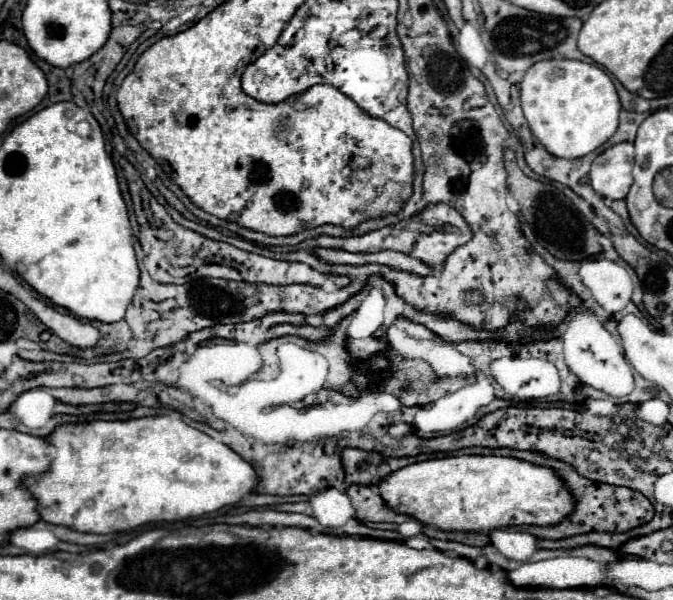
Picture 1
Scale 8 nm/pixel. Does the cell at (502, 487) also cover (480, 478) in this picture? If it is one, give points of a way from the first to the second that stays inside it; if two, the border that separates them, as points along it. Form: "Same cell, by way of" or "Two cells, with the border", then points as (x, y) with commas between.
Same cell, by way of (493, 475)

